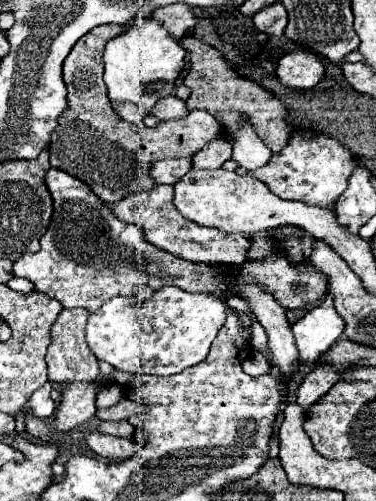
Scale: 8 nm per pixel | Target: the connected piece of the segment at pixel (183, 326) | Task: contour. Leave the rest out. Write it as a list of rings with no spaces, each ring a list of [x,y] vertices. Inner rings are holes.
[[[162,286],[142,304],[136,296],[106,300],[88,316],[86,342],[98,360],[112,364],[116,370],[172,376],[208,356],[210,344],[224,326],[228,310],[228,304],[216,294],[186,292],[176,286]]]

